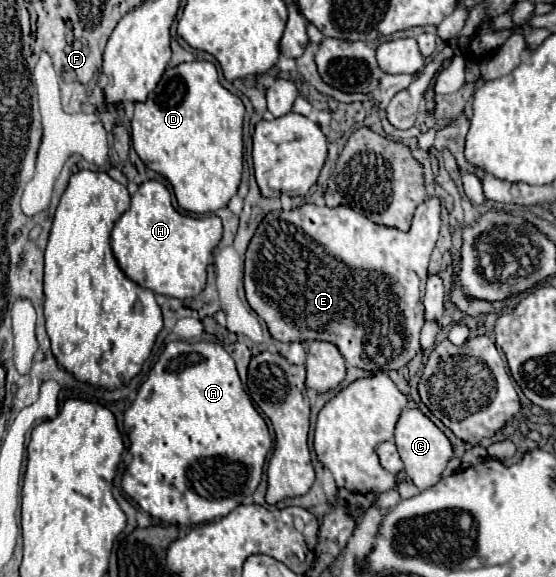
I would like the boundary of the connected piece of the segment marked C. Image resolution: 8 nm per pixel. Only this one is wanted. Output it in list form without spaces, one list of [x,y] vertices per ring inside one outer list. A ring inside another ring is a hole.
[[[408,408],[400,414],[398,424],[396,424],[396,432],[394,432],[394,442],[398,446],[398,454],[404,462],[406,474],[412,478],[414,486],[418,486],[420,490],[432,488],[440,480],[442,470],[446,468],[448,460],[452,458],[450,440],[444,436],[444,432],[428,416],[422,414],[420,408]]]

